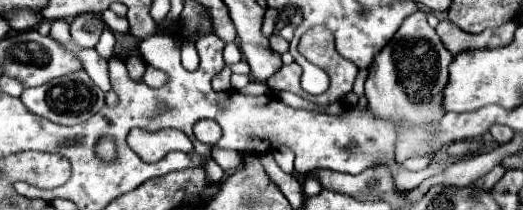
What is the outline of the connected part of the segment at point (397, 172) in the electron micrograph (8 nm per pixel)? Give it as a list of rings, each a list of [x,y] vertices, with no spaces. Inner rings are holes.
[[[388,160],[388,162],[384,162],[384,164],[386,164],[386,166],[390,168],[390,172],[392,172],[394,190],[396,190],[398,194],[410,192],[410,190],[416,188],[422,180],[426,180],[426,178],[430,178],[430,176],[434,176],[434,174],[440,174],[440,172],[446,168],[444,162],[432,162],[428,168],[424,168],[424,170],[420,170],[420,172],[410,172],[410,170],[406,170],[402,164],[398,164],[398,162],[394,162],[394,160]]]

